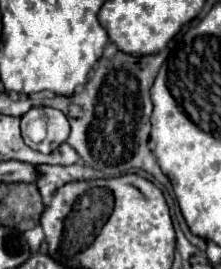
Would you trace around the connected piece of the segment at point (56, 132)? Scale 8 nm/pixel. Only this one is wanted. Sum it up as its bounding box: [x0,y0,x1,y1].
[20,107,70,153]

